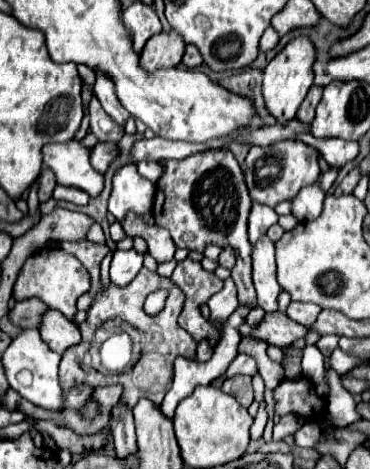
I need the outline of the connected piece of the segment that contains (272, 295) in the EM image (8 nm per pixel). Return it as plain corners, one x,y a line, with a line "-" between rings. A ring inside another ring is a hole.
269,237
259,239
253,247
253,283
257,289
257,303
267,313
277,311
277,295
281,291
275,277
275,249

